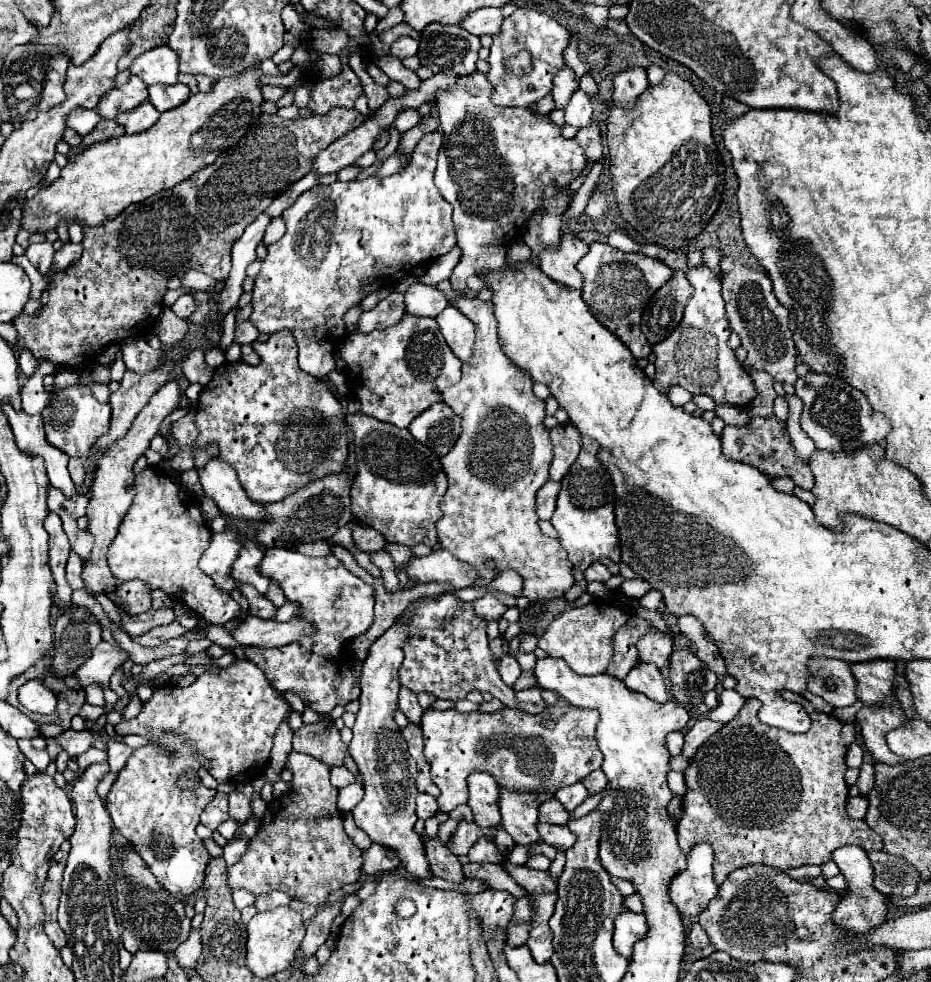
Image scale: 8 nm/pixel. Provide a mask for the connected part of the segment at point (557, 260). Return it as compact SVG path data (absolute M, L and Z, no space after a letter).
M564 234L558 250L554 248L542 250L540 270L554 282L570 290L580 290L584 280L582 280L582 274L576 270L576 264L586 252L588 252L588 246L582 240L574 238L572 234Z

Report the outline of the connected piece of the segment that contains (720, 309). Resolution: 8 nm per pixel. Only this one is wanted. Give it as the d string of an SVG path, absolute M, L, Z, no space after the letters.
M704 262L688 268L686 278L690 280L694 294L686 304L684 318L666 340L652 346L656 354L654 386L660 392L666 392L670 384L680 384L690 394L708 394L716 404L744 406L756 396L756 388L748 372L736 360L734 350L728 348L730 326L726 322L724 302L720 296L720 278Z

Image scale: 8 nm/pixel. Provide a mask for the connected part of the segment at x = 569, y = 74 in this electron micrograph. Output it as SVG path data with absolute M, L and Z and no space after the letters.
M570 66L558 68L554 74L554 88L552 88L556 108L566 108L566 102L576 92L576 88L578 88L578 80L574 76L574 70Z

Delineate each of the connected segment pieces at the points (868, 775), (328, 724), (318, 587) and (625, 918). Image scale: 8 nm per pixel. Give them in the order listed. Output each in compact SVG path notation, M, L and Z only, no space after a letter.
M864 762L860 766L860 776L858 776L856 786L860 788L862 796L866 796L872 790L872 786L874 786L874 764L872 762Z
M330 716L298 728L292 736L292 748L324 762L326 766L342 766L348 756L348 746L340 740L340 732Z
M270 548L266 550L266 556L262 560L262 566L260 566L262 574L268 576L270 580L276 580L280 582L284 594L288 600L294 600L294 602L300 602L300 606L304 608L302 612L302 618L310 620L314 626L316 626L316 634L314 636L304 636L304 638L298 638L296 642L292 644L286 644L282 648L272 648L272 650L260 650L256 646L248 646L246 648L246 656L256 662L264 674L272 680L274 688L280 690L280 692L286 692L286 690L294 690L300 698L304 698L318 714L328 714L332 712L332 708L336 704L342 704L346 706L348 702L352 700L358 700L360 696L360 688L354 684L354 676L352 676L352 668L348 666L348 662L342 656L342 646L364 634L370 624L372 624L372 618L374 618L374 588L370 584L366 584L364 580L360 580L358 576L354 576L350 570L344 568L344 564L336 558L336 556L324 556L324 558L318 558L318 556L306 556L306 554L300 554L300 552L294 552L294 550L288 550L288 548Z
M624 910L620 916L614 920L614 948L618 954L630 958L632 956L632 946L642 940L648 932L648 924L644 914L634 914L630 910Z

